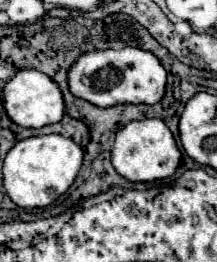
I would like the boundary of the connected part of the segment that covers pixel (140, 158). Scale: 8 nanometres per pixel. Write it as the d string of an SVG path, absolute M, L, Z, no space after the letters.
M162 119L130 121L124 129L116 133L116 141L112 147L112 165L124 179L132 183L148 183L174 175L180 159L182 153L176 145L176 139Z

